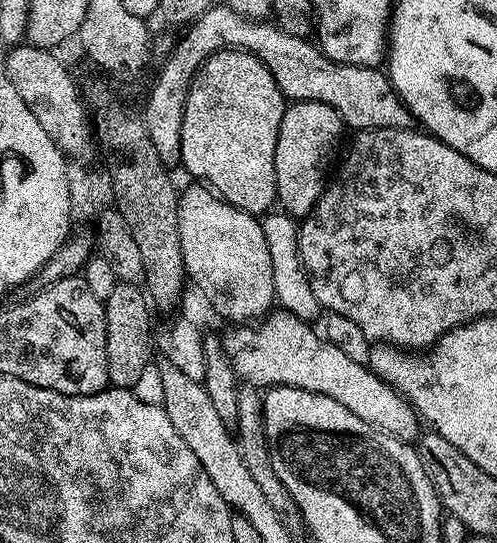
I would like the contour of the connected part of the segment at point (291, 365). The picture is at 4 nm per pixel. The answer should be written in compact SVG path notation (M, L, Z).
M278 309L256 324L234 325L230 329L233 331L223 338L225 354L242 383L258 388L294 386L331 396L331 400L339 400L343 408L355 412L359 420L367 420L367 424L379 428L379 432L400 442L416 443L423 433L417 411L364 361L356 362L347 351L320 342L313 328L294 314Z

